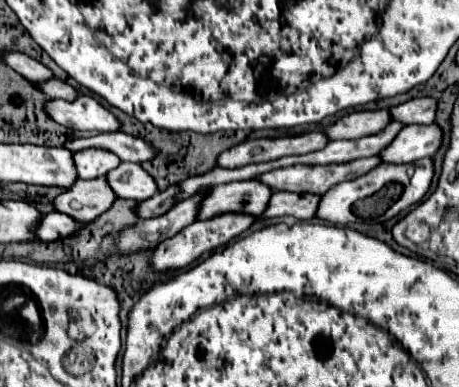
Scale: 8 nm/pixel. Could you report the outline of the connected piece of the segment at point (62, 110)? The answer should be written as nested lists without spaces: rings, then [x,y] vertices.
[[[79,95],[79,99],[75,99],[73,103],[53,99],[45,105],[45,109],[53,121],[73,131],[105,133],[121,129],[121,121],[109,109],[105,109],[101,103],[87,95]]]

